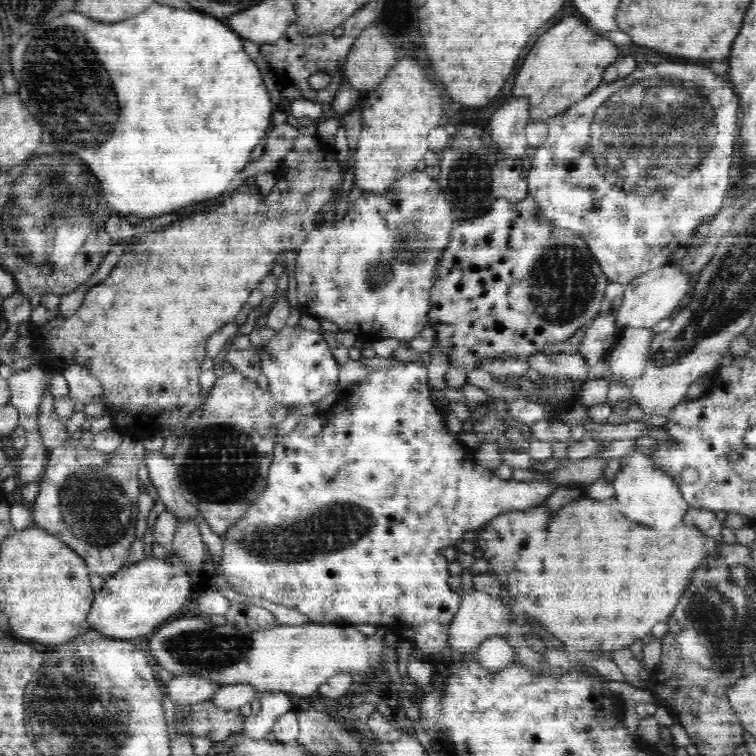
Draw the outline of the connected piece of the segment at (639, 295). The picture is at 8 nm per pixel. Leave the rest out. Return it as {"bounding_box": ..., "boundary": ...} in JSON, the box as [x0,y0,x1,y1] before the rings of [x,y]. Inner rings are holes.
{"bounding_box":[617,265,692,330],"boundary":[[[660,265],[657,268],[649,269],[634,278],[630,284],[625,285],[623,300],[620,309],[617,311],[617,323],[619,330],[626,328],[651,328],[663,318],[672,318],[686,296],[686,292],[692,290],[688,274],[682,274],[680,269],[672,266]]]}

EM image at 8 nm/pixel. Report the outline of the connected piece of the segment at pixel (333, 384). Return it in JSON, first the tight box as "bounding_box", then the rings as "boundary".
{"bounding_box":[260,324,341,407],"boundary":[[[300,324],[297,327],[284,325],[261,349],[260,368],[268,378],[268,390],[272,398],[280,406],[304,407],[339,390],[338,375],[341,365],[320,332],[306,330]]]}

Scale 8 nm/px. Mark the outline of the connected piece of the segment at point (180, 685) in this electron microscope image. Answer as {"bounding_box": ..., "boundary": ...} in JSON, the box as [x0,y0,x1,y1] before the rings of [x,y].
{"bounding_box":[166,676,222,704],"boundary":[[[178,676],[166,684],[166,694],[174,703],[190,701],[191,704],[208,701],[222,687],[217,682],[199,676]]]}

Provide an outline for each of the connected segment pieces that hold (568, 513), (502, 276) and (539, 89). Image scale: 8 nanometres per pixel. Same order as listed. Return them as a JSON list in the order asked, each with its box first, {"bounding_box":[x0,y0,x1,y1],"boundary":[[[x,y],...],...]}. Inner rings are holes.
[{"bounding_box":[540,498,753,652],"boundary":[[[612,498],[612,500],[602,500],[602,502],[596,502],[596,500],[578,500],[578,502],[572,502],[572,504],[566,504],[552,520],[550,528],[548,528],[548,548],[550,548],[550,556],[544,558],[544,572],[542,576],[546,578],[544,580],[544,594],[540,596],[540,620],[544,622],[546,630],[550,634],[554,634],[564,646],[568,652],[580,652],[580,650],[586,650],[586,652],[594,652],[594,650],[618,650],[618,648],[624,648],[624,646],[630,646],[634,640],[638,638],[644,638],[646,634],[652,632],[652,628],[658,624],[658,622],[664,622],[672,616],[672,608],[676,608],[676,600],[680,600],[680,588],[684,588],[684,580],[688,580],[688,572],[696,570],[696,562],[700,560],[700,556],[704,556],[700,562],[702,562],[708,555],[712,553],[720,553],[724,556],[727,564],[744,564],[749,565],[751,559],[751,553],[753,550],[749,546],[740,544],[726,544],[722,547],[716,547],[712,541],[706,539],[700,530],[693,528],[684,528],[685,523],[680,522],[680,528],[674,528],[672,532],[668,534],[658,534],[658,532],[652,532],[652,528],[648,526],[638,526],[638,524],[632,524],[632,520],[628,520],[620,510],[618,510],[618,502]]]},{"bounding_box":[428,195,609,372],"boundary":[[[530,195],[522,200],[510,201],[506,198],[496,199],[492,203],[488,216],[480,216],[480,220],[468,220],[468,224],[458,222],[456,224],[456,240],[451,240],[448,250],[444,252],[444,260],[440,260],[436,270],[435,286],[431,290],[431,312],[428,316],[428,324],[435,327],[435,348],[441,348],[447,352],[449,366],[462,368],[466,372],[480,368],[482,360],[502,358],[502,360],[525,360],[534,354],[547,353],[553,344],[564,342],[570,336],[574,336],[584,324],[592,322],[592,316],[600,312],[602,300],[609,280],[604,276],[604,271],[597,263],[595,256],[590,252],[588,243],[578,236],[574,231],[560,228],[552,221],[546,220],[539,204]]]},{"bounding_box":[514,16,620,121],"boundary":[[[566,16],[554,28],[550,28],[534,44],[526,56],[514,86],[514,96],[530,100],[529,120],[545,121],[579,103],[598,84],[602,83],[603,73],[620,58],[618,48],[610,40],[592,32],[576,16]],[[590,44],[590,46],[588,46]],[[598,44],[600,48],[592,48]]]}]

